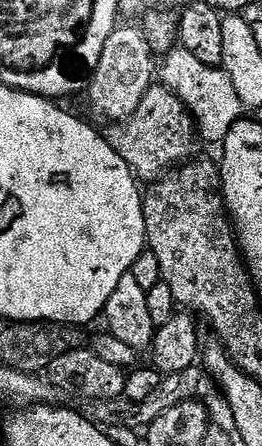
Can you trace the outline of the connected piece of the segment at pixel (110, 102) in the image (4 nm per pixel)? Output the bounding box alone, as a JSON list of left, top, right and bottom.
[87,27,153,121]

